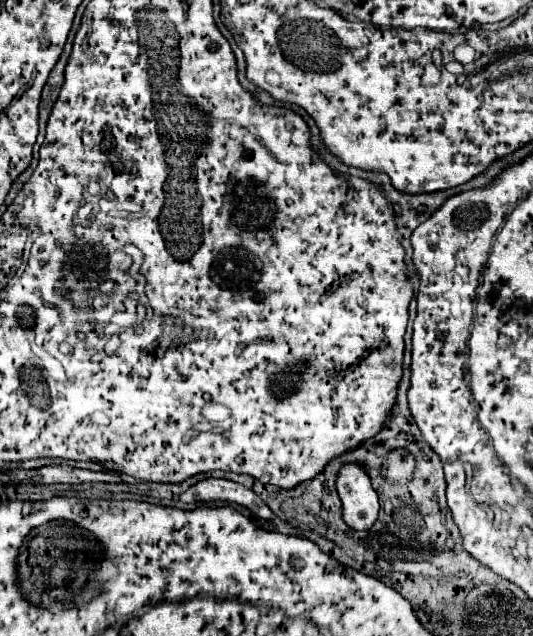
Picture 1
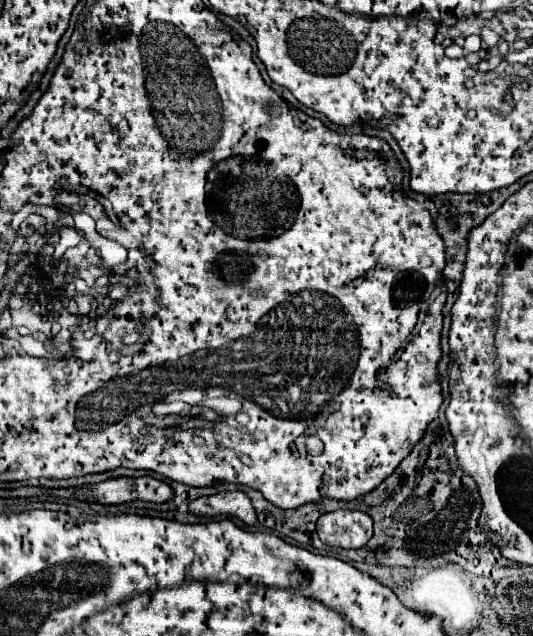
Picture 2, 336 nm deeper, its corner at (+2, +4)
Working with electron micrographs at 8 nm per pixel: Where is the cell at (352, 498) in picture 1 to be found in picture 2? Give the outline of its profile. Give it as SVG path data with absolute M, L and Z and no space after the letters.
M336 510L324 514L316 522L320 540L336 548L362 548L372 538L372 520L364 512Z

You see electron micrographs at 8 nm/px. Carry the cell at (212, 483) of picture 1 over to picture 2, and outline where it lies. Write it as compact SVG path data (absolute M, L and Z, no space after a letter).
M220 492L216 496L198 498L198 500L190 502L190 512L200 514L200 516L232 514L248 526L252 526L256 522L256 512L252 508L250 498L244 492Z

